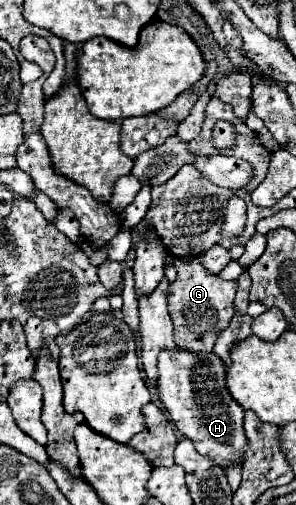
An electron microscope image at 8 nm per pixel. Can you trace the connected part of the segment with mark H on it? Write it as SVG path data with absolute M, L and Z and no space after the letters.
M183 349L177 351L161 351L159 355L159 399L167 409L171 421L179 429L179 433L193 441L195 449L201 455L207 455L219 467L227 469L229 465L243 463L243 453L247 447L245 431L243 431L243 407L233 401L225 387L225 365L217 359L215 353L189 353Z

